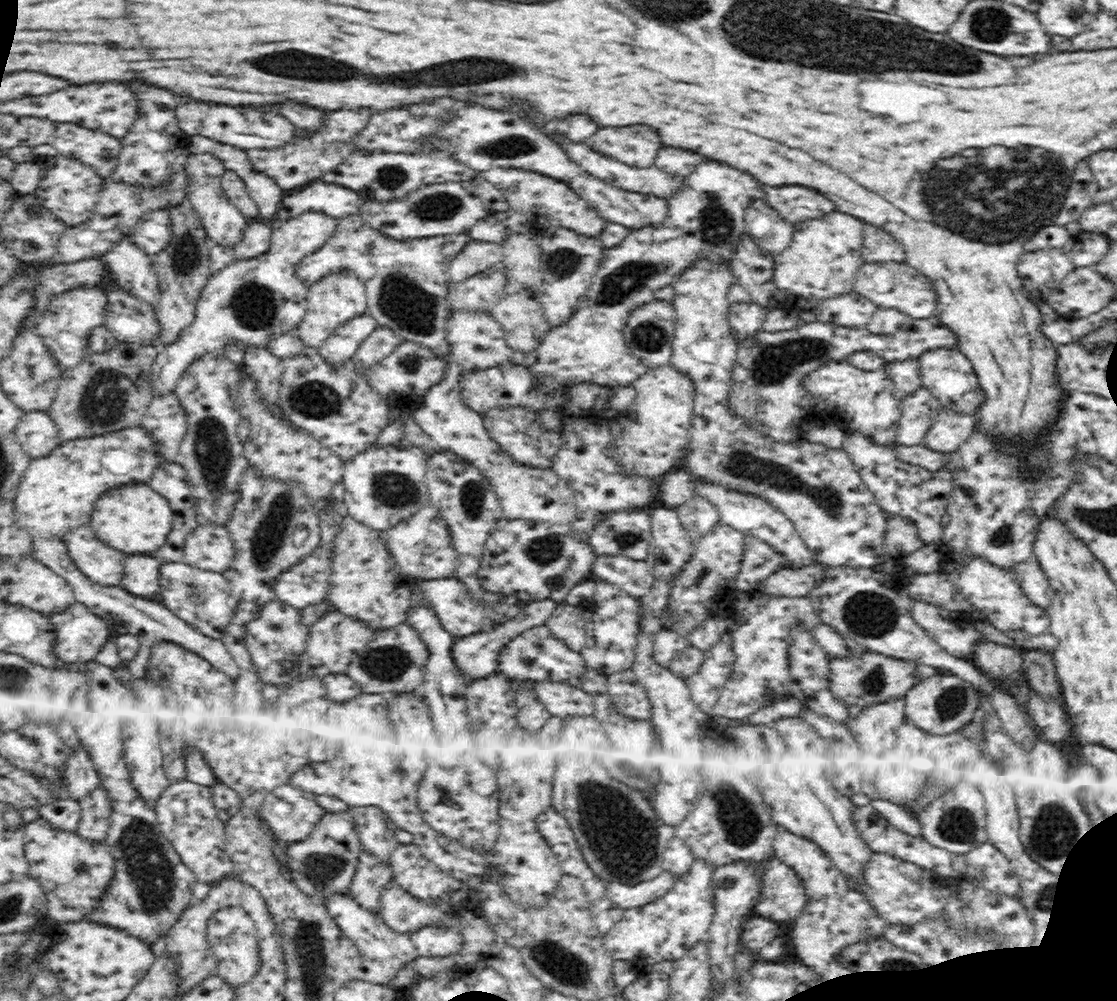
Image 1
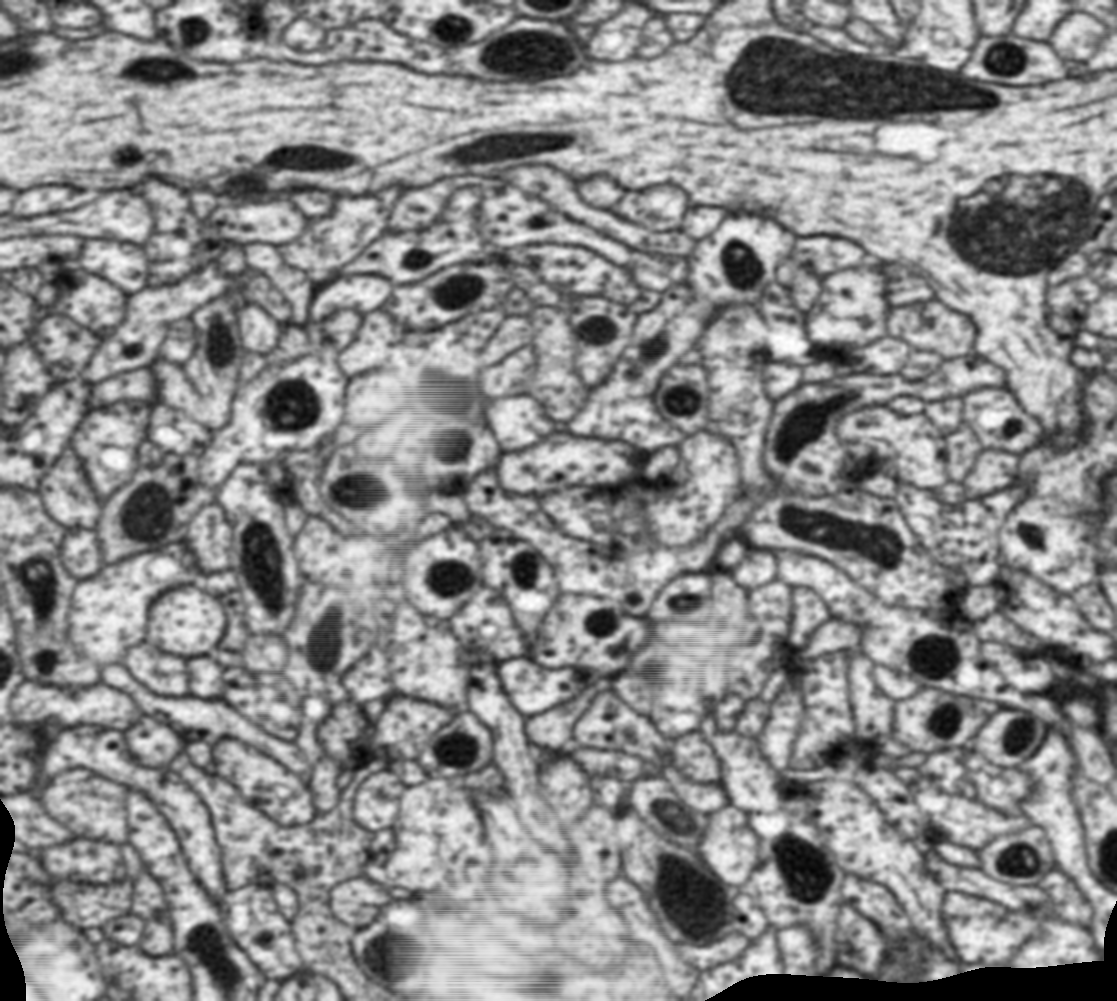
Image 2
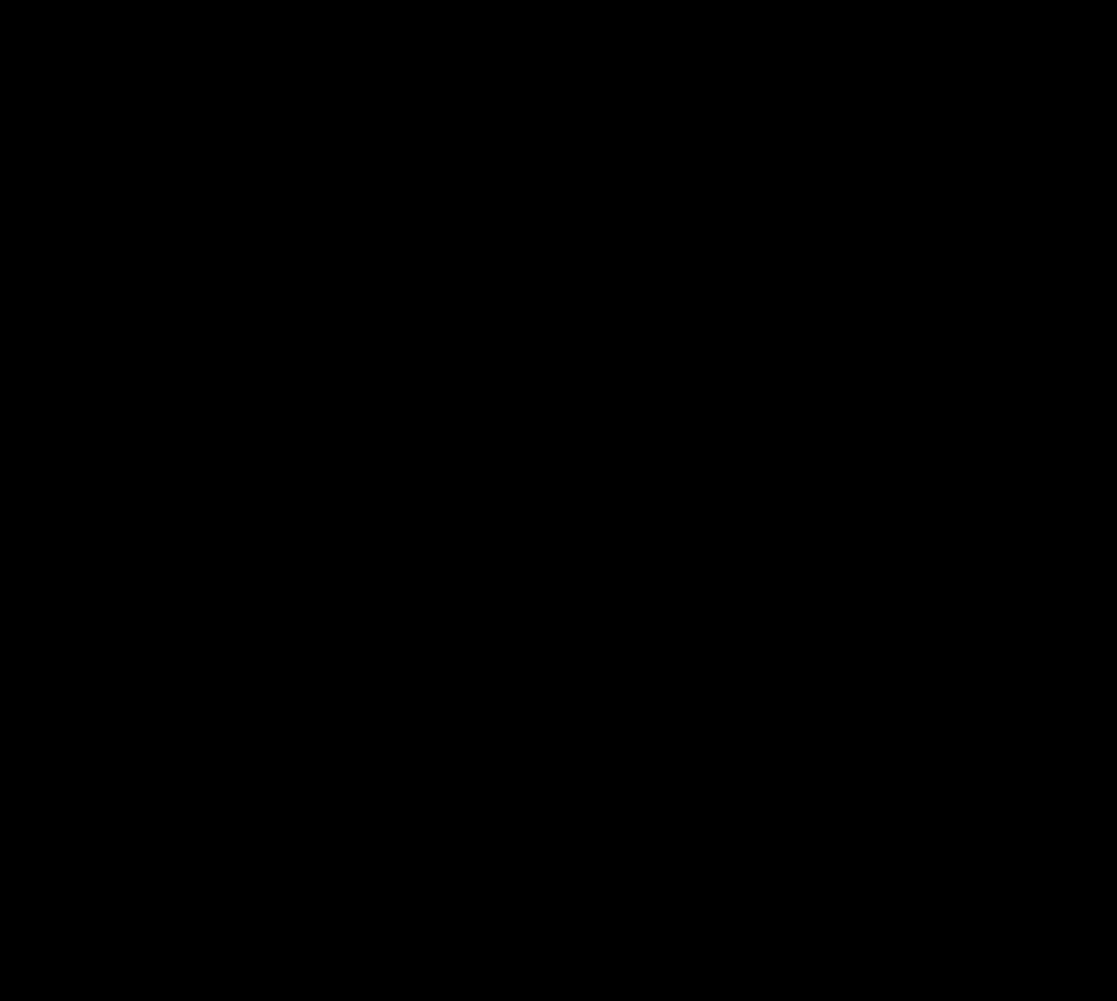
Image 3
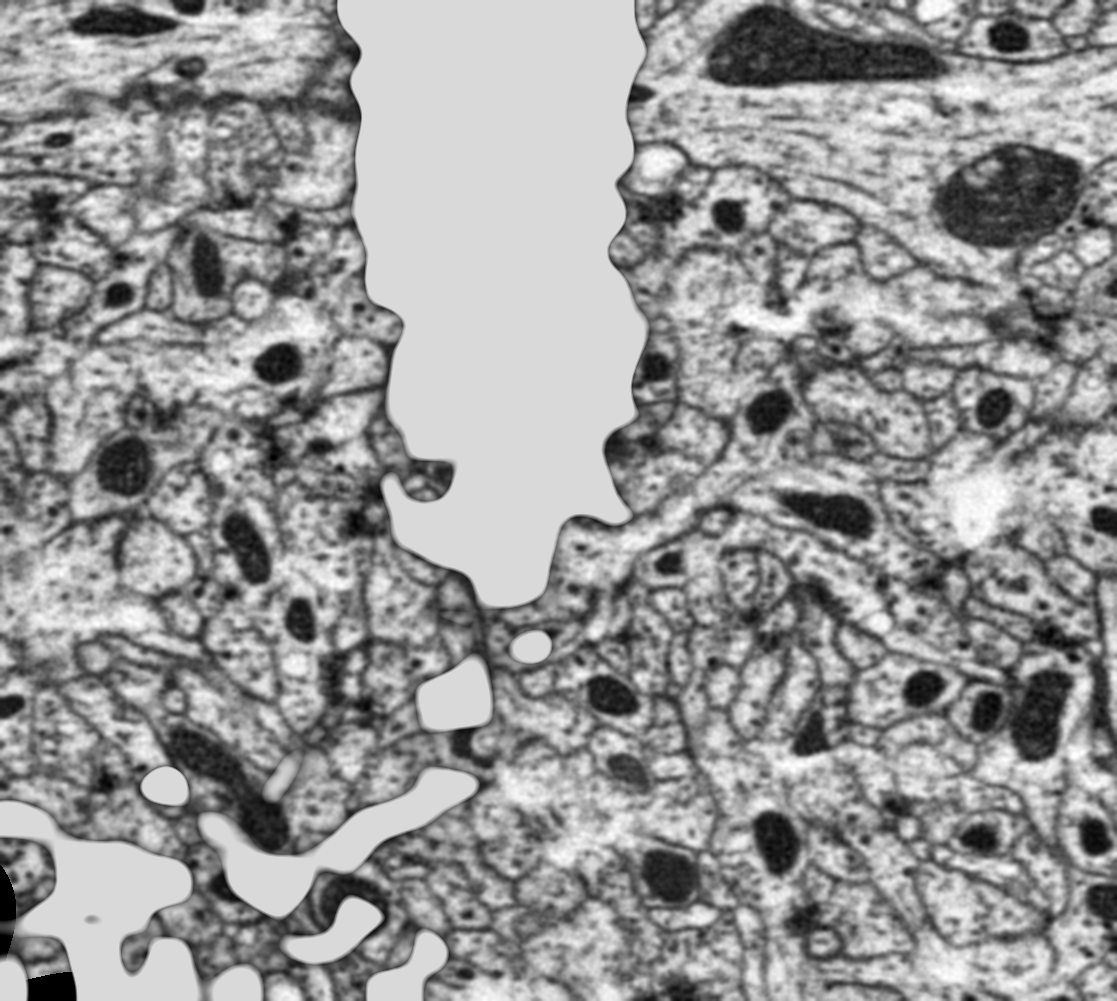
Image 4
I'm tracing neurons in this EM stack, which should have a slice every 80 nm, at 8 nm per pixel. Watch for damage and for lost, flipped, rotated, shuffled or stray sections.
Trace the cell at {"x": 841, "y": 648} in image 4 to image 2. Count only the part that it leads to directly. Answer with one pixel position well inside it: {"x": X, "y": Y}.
{"x": 900, "y": 687}

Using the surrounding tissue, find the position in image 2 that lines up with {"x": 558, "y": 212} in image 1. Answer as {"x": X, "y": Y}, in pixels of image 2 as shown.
{"x": 587, "y": 283}

